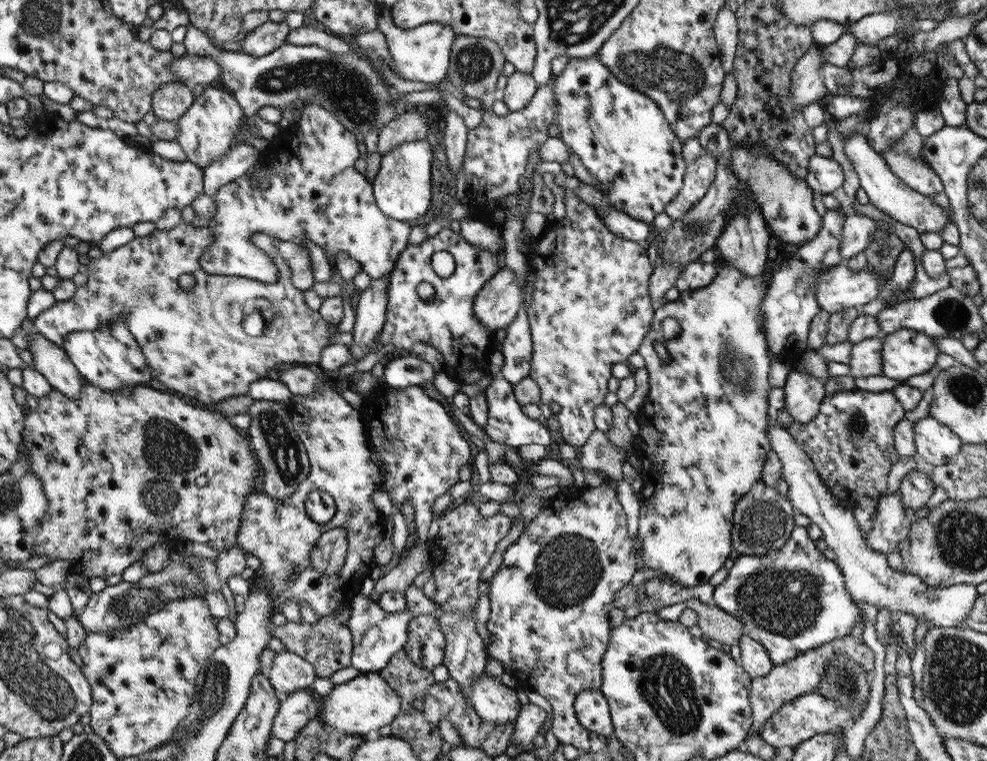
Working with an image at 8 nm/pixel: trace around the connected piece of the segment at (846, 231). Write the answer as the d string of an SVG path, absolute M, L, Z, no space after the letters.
M864 214L845 218L842 241L840 241L840 256L845 263L852 256L856 256L858 252L864 252L869 247L877 226L874 218Z

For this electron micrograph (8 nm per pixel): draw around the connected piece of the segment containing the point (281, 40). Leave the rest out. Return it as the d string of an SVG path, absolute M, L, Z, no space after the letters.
M266 21L241 40L240 53L251 56L265 56L287 42L290 28L286 22Z

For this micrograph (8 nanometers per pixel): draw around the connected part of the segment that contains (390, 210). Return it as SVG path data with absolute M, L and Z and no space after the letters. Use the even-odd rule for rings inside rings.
M425 138L402 143L380 155L374 188L375 201L378 202L384 215L394 220L408 221L416 220L428 212L432 204L432 183L430 182L432 157L432 146Z

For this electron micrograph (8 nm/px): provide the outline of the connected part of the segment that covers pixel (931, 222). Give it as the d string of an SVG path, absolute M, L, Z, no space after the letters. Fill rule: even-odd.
M866 132L863 134L850 133L844 140L844 154L852 162L856 174L860 178L861 187L868 196L869 203L888 214L888 216L892 216L894 220L914 227L919 233L936 232L942 234L944 225L950 220L946 211L941 206L936 205L929 196L916 192L916 190L904 184L890 170L883 156L872 149L872 145L866 137Z

